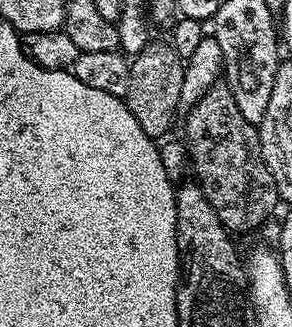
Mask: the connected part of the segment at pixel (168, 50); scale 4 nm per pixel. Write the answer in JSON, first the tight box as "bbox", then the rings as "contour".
{"bbox":[125,40,184,140],"contour":[[[150,40],[141,52],[133,55],[130,63],[130,79],[125,96],[126,107],[136,116],[136,124],[155,140],[167,137],[174,117],[180,113],[180,88],[183,87],[184,60],[165,41]]]}

